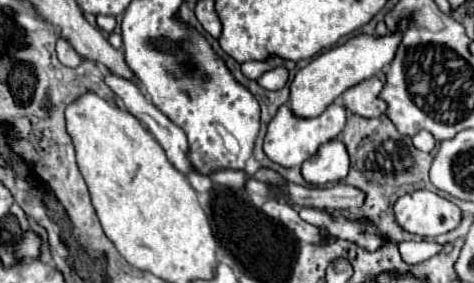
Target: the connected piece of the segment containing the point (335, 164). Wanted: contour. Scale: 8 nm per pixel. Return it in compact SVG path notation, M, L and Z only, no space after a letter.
M339 139L319 147L319 151L301 165L301 175L311 185L327 185L343 181L349 173L349 155Z

